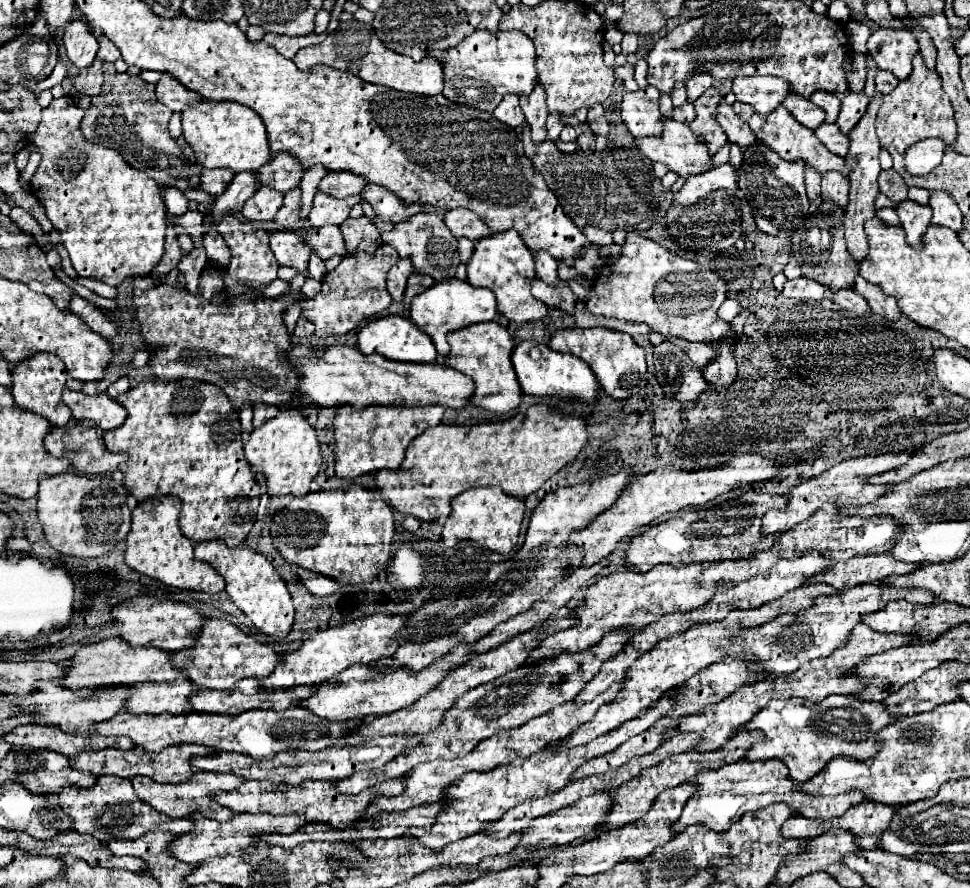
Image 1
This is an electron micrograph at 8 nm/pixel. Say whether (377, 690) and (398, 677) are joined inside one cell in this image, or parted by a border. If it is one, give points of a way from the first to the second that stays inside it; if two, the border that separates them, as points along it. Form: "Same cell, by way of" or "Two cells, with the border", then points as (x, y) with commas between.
Same cell, by way of (389, 687)

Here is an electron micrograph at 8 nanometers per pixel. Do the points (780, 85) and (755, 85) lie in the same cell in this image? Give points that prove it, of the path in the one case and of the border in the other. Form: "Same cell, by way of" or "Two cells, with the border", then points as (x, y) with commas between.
Same cell, by way of (768, 85)

